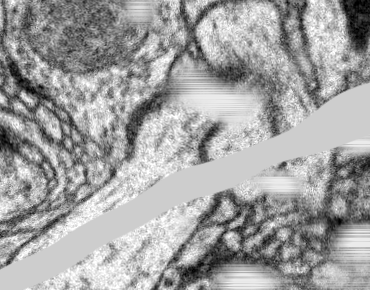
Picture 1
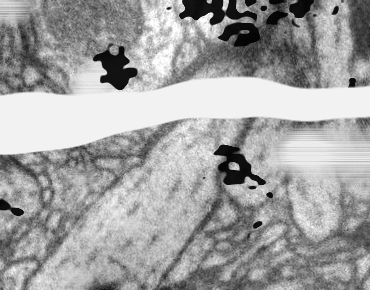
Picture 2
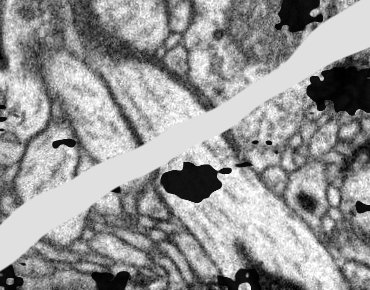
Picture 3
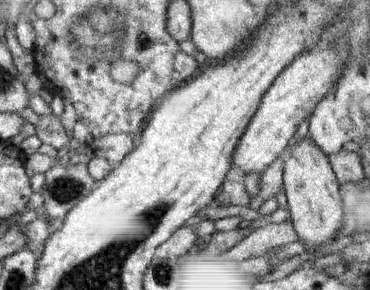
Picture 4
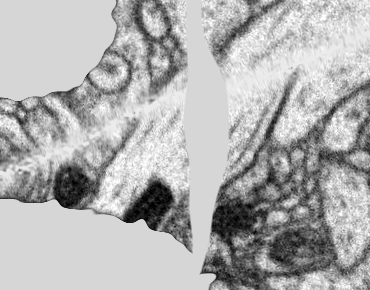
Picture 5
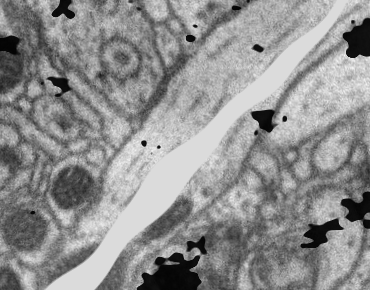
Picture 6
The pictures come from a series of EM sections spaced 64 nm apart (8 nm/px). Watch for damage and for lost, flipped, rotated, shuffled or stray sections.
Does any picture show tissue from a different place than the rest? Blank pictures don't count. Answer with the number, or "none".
none

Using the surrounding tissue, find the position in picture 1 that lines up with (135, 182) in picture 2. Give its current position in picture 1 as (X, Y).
(126, 171)

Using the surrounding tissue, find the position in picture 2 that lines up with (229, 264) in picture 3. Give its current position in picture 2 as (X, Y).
(153, 268)

